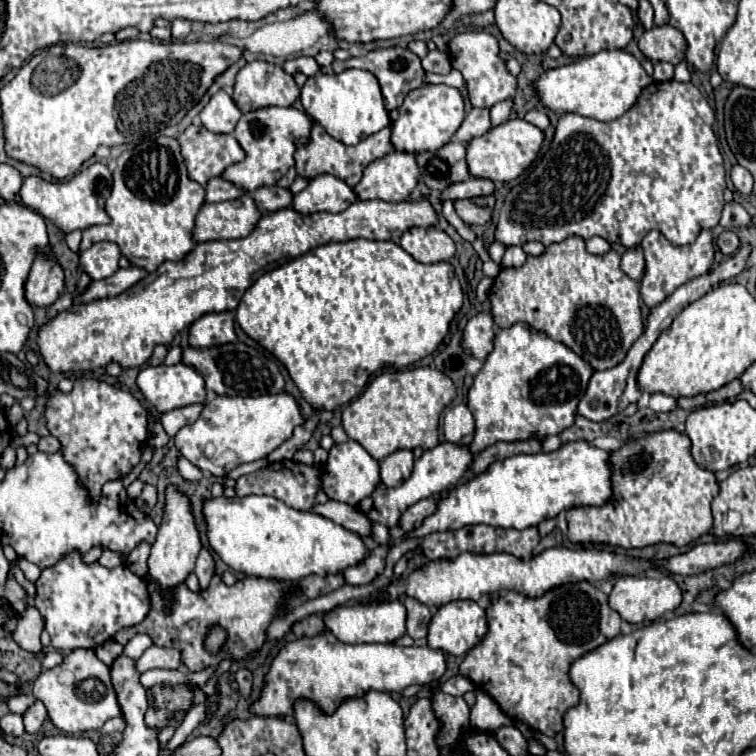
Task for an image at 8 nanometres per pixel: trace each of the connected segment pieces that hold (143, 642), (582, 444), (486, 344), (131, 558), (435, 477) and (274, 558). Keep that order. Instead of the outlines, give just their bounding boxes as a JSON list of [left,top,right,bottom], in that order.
[[124,634,154,660],[410,440,612,538],[462,312,496,360],[126,544,150,580],[358,442,472,528],[204,496,368,582]]

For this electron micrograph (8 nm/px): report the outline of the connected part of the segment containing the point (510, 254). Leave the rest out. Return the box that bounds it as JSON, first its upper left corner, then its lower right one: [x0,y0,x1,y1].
[500,246,526,268]

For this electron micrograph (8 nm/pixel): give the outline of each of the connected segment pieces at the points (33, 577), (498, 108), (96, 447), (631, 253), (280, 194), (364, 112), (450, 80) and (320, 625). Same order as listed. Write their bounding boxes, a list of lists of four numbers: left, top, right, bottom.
[[18,560,42,582],[490,100,514,126],[42,378,148,498],[622,246,644,280],[252,186,292,214],[300,68,392,144],[426,69,465,89],[292,614,326,638]]

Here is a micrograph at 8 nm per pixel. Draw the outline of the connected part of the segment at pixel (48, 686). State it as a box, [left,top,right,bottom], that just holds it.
[32,648,122,734]

